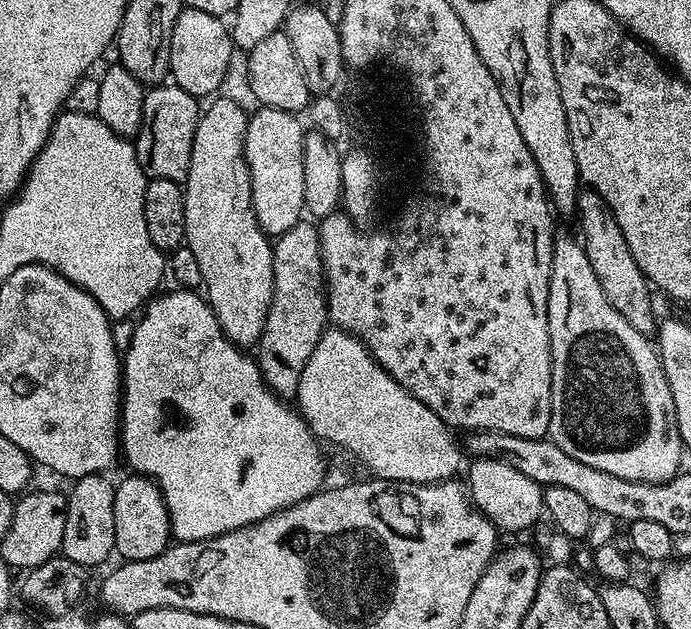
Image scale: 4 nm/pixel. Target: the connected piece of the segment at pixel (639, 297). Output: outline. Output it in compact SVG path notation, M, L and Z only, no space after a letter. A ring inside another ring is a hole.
M584 190L576 200L575 215L580 216L578 236L586 250L586 258L590 258L594 274L598 274L598 282L606 298L610 298L610 306L614 306L614 310L618 310L618 314L622 314L626 322L634 326L634 330L645 334L655 333L658 320L657 317L652 317L653 289L642 274L638 262L634 262L634 254L630 254L630 246L626 246L626 238L622 238L615 212L610 211L595 190Z

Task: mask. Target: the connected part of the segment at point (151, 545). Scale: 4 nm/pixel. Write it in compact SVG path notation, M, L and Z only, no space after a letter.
M128 474L124 481L116 484L114 494L114 538L116 552L125 561L145 560L162 554L169 547L172 523L168 520L168 507L157 484L147 476Z

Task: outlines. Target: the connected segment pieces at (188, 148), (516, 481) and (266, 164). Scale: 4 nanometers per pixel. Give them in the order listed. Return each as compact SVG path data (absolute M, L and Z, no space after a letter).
M165 82L145 91L142 122L134 137L136 157L145 176L154 180L177 182L183 182L188 177L190 154L194 150L194 134L201 115L201 101L186 94L186 90L176 84Z
M476 458L468 468L466 487L468 495L476 509L482 513L501 533L524 532L539 522L545 515L544 488L534 482L534 478L526 478L514 466L506 466L506 462L495 458Z
M263 106L257 107L249 115L244 139L244 157L250 170L252 183L252 209L258 218L258 224L269 238L281 236L290 226L301 223L305 215L304 199L302 198L302 150L304 149L305 125L300 125L299 115L286 110L274 110Z

